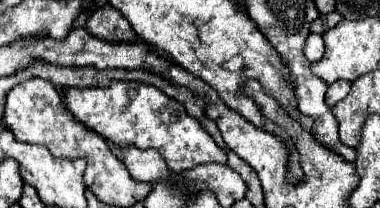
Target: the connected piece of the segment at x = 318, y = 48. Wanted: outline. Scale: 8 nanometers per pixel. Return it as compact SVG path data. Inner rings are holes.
M310 33L306 43L304 43L304 55L310 59L310 63L322 59L324 55L324 41L322 41L322 35L316 35L316 33Z

